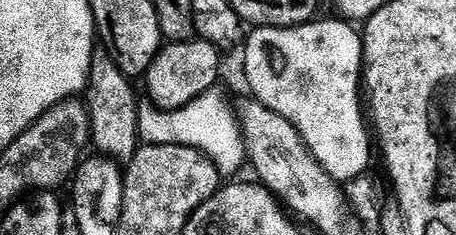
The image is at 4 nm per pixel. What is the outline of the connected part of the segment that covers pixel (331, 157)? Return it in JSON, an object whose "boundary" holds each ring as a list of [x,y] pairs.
{"boundary":[[[335,17],[336,19],[317,18],[311,23],[304,23],[300,27],[258,27],[255,28],[247,36],[246,42],[243,44],[242,52],[244,51],[244,75],[248,78],[248,87],[253,91],[255,102],[266,105],[274,113],[278,113],[282,117],[286,117],[286,121],[290,121],[290,125],[294,125],[294,129],[299,133],[302,140],[308,147],[308,152],[317,163],[320,164],[322,170],[326,172],[337,183],[344,185],[349,181],[361,178],[365,174],[364,171],[372,163],[372,147],[374,151],[374,143],[370,138],[370,131],[364,128],[364,119],[366,123],[366,115],[360,112],[360,95],[362,99],[362,64],[364,61],[364,44],[362,35],[359,30],[356,31],[351,22],[345,21],[343,18]]]}

